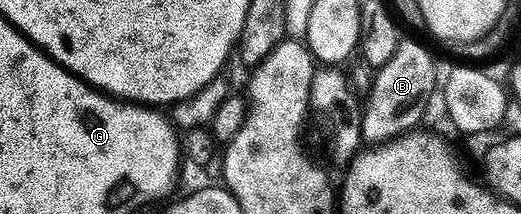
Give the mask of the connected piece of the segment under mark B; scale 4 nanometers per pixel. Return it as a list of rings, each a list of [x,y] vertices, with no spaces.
[[[406,39],[375,77],[378,78],[370,89],[370,98],[364,101],[362,114],[362,139],[370,147],[386,145],[423,124],[423,106],[438,87],[436,58],[420,42]]]

